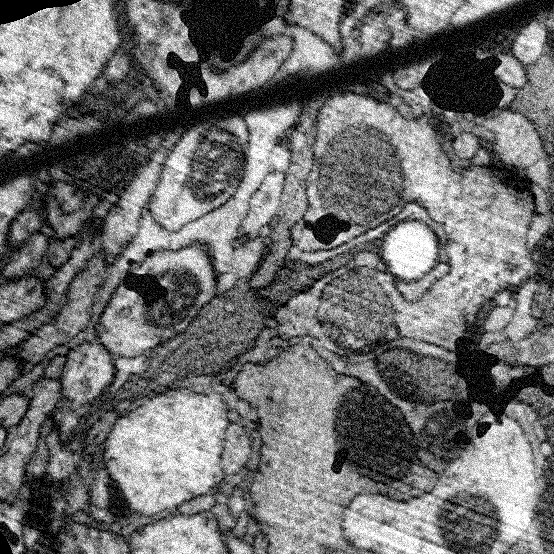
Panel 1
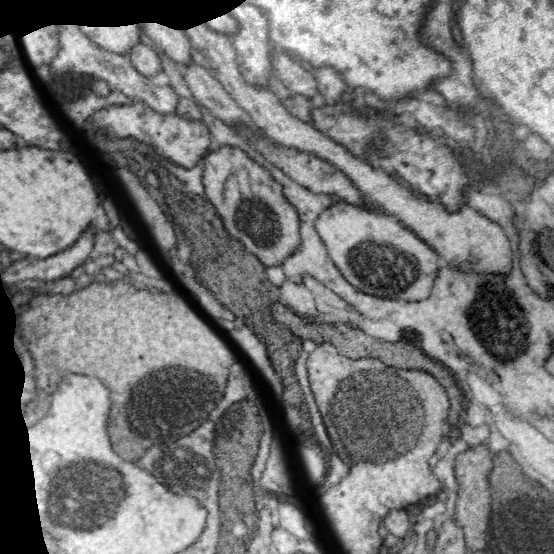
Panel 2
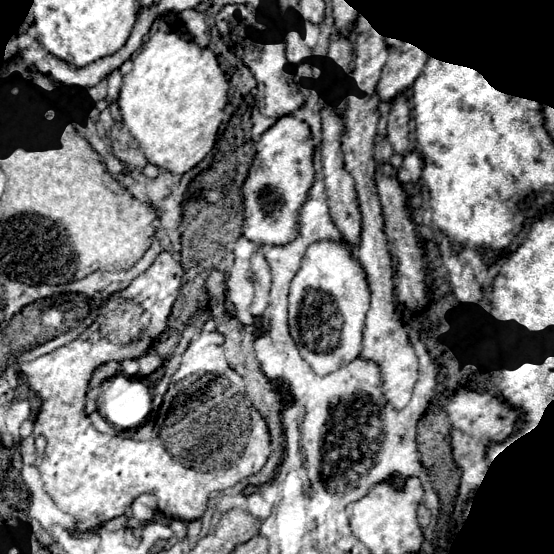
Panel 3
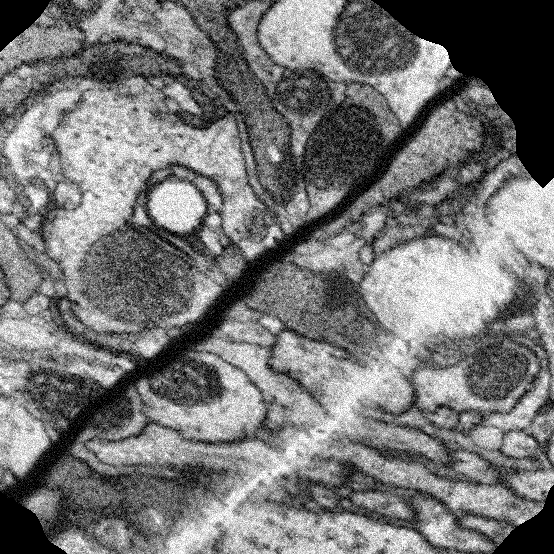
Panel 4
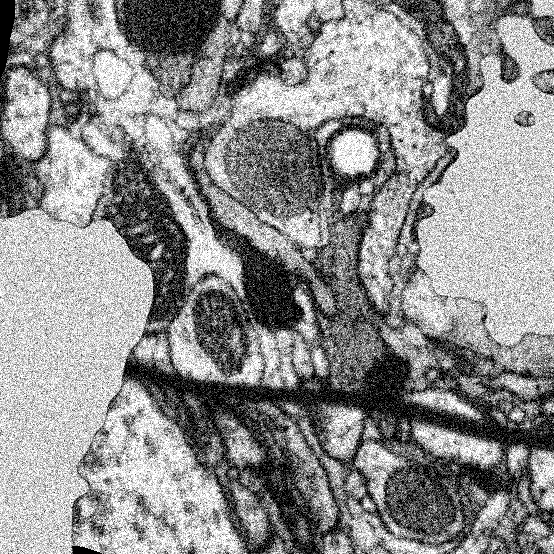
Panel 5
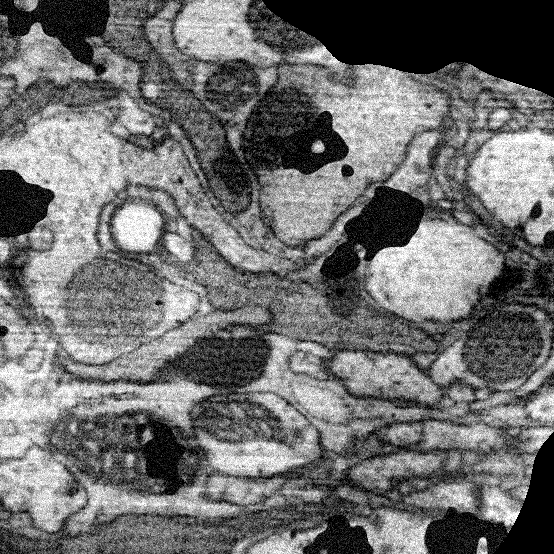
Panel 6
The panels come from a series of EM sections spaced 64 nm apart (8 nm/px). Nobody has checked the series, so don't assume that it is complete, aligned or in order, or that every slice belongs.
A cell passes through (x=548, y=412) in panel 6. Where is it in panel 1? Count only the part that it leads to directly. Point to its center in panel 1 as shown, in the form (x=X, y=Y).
(x=9, y=411)

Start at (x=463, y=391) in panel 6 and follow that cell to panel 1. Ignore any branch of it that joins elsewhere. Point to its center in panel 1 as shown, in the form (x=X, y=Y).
(x=53, y=370)

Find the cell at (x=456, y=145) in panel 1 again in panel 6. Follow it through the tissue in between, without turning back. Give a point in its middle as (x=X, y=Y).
(x=42, y=239)

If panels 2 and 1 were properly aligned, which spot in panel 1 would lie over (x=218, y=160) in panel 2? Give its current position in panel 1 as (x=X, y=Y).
(x=107, y=342)

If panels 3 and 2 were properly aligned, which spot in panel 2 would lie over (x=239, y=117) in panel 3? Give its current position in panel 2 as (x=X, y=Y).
(x=168, y=188)

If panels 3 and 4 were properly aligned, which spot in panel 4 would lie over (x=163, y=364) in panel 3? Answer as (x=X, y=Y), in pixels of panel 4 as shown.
(x=207, y=254)

